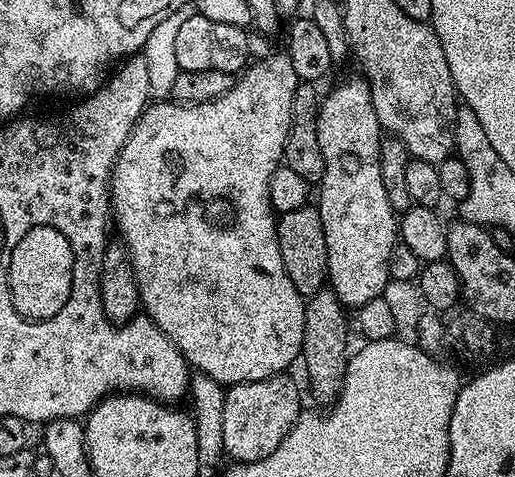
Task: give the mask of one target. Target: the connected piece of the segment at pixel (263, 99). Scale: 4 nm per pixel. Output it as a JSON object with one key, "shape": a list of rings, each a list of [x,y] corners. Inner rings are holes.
{"shape":[[[286,53],[271,54],[268,58],[263,58],[260,62],[252,61],[236,77],[235,86],[229,88],[229,92],[225,92],[225,96],[221,96],[217,100],[209,100],[203,104],[196,106],[188,106],[185,102],[176,102],[174,100],[155,100],[148,105],[143,114],[137,120],[137,124],[133,128],[133,132],[127,137],[127,143],[121,148],[119,159],[115,162],[114,169],[111,170],[111,193],[109,195],[109,214],[113,219],[113,226],[119,229],[122,245],[126,246],[127,254],[131,258],[131,266],[135,269],[135,279],[139,285],[139,301],[142,309],[145,311],[146,317],[152,318],[157,324],[157,328],[161,328],[161,332],[165,332],[165,336],[169,336],[169,340],[173,346],[179,349],[179,353],[183,355],[188,367],[194,368],[198,373],[211,377],[213,380],[222,383],[224,387],[230,388],[240,386],[243,382],[256,382],[257,380],[265,380],[271,378],[275,374],[281,374],[290,371],[290,366],[296,365],[297,359],[303,353],[303,337],[305,336],[305,308],[307,303],[303,295],[297,292],[297,288],[293,288],[293,280],[289,280],[289,276],[285,272],[285,264],[281,260],[281,248],[277,240],[277,214],[272,209],[269,196],[270,177],[281,165],[283,161],[283,149],[285,148],[285,140],[289,136],[289,128],[291,127],[291,109],[293,108],[293,92],[297,92],[300,79],[297,72],[293,72],[293,64],[287,59]]]}

